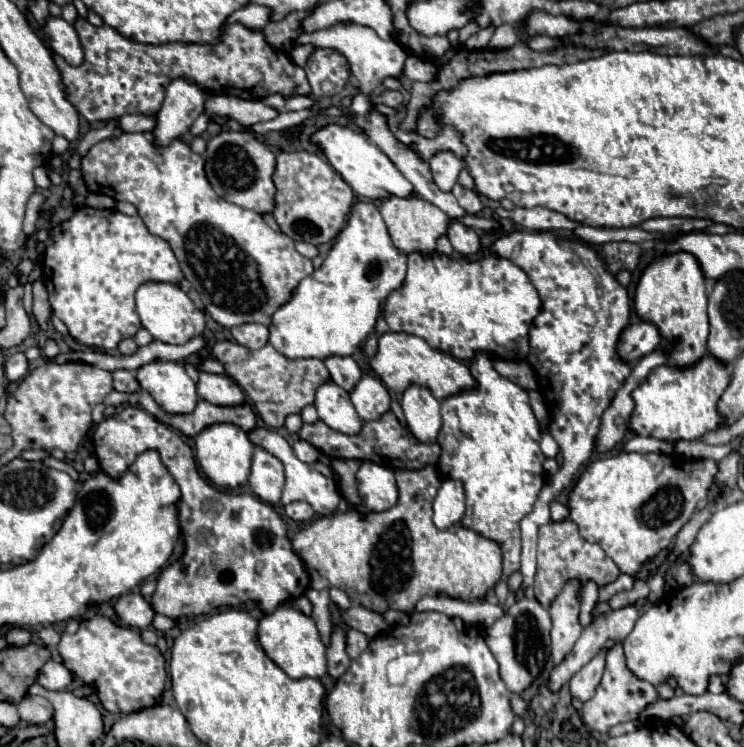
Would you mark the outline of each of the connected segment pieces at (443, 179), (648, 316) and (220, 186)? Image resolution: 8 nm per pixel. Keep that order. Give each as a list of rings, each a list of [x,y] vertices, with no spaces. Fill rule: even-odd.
[[[439,152],[429,160],[433,182],[443,192],[451,192],[451,188],[457,184],[457,176],[463,168],[463,160],[457,158],[453,152]]]
[[[677,252],[661,256],[645,268],[635,292],[635,312],[643,322],[651,322],[659,328],[659,334],[665,340],[669,366],[689,368],[689,364],[697,364],[697,360],[705,356],[709,334],[705,276],[693,254]]]
[[[221,132],[213,136],[205,150],[205,176],[217,196],[241,208],[259,214],[271,214],[275,208],[275,154],[251,132]]]

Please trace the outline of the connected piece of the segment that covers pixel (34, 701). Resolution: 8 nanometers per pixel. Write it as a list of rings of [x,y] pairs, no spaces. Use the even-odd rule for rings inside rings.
[[[27,694],[21,700],[21,704],[17,704],[17,710],[19,710],[21,720],[29,722],[29,724],[43,724],[43,722],[47,722],[47,720],[53,718],[53,706],[43,696],[31,696],[31,694]]]

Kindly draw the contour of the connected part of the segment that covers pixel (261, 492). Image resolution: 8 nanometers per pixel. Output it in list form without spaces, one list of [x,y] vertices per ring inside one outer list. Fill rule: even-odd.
[[[255,448],[251,476],[249,476],[249,486],[251,486],[253,494],[257,498],[265,500],[267,504],[275,506],[275,504],[279,504],[283,482],[285,482],[283,464],[275,456],[267,454],[265,450]]]

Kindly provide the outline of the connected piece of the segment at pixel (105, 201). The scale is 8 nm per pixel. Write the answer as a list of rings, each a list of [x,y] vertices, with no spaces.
[[[89,194],[85,198],[85,204],[91,208],[115,208],[115,200],[105,194]]]

